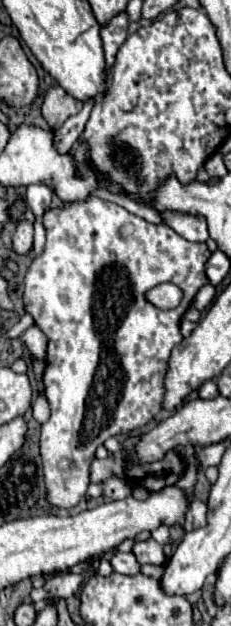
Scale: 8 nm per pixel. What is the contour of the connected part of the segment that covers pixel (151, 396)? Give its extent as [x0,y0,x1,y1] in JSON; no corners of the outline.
[23,198,211,508]

